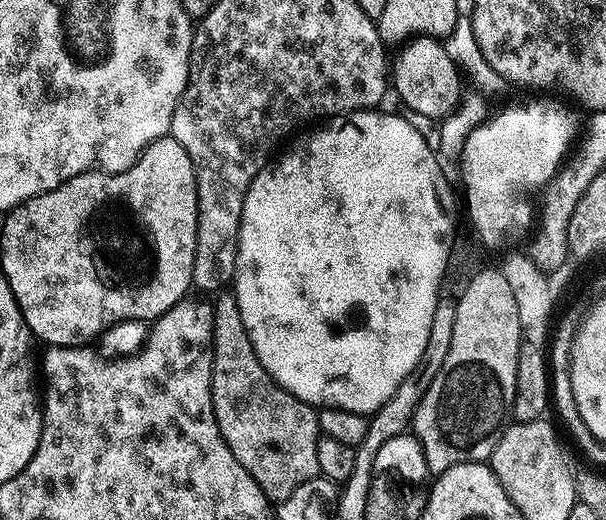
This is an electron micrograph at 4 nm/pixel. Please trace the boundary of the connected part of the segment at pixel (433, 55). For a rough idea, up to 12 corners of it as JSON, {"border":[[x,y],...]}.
{"border":[[438,38],[398,48],[393,91],[442,121],[459,106],[460,72]]}

